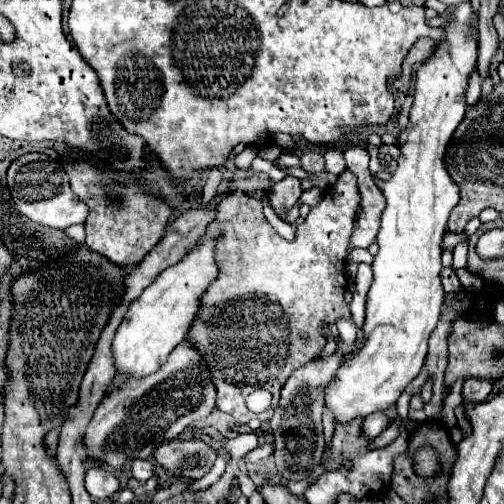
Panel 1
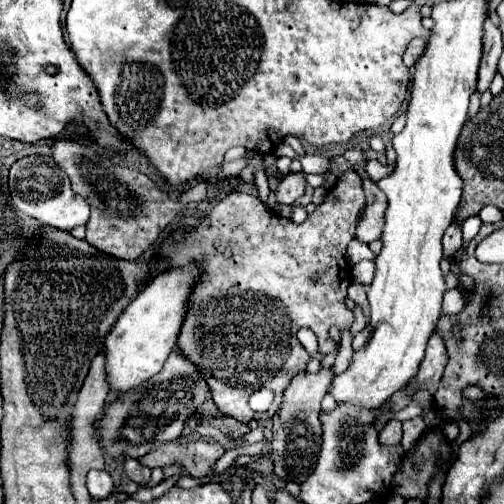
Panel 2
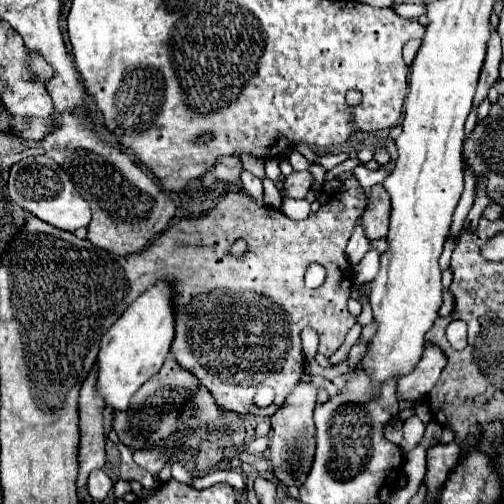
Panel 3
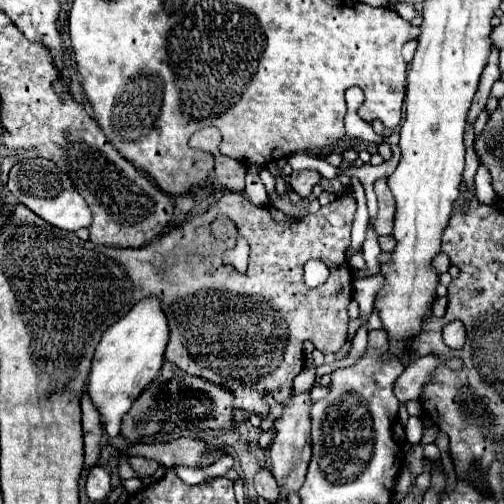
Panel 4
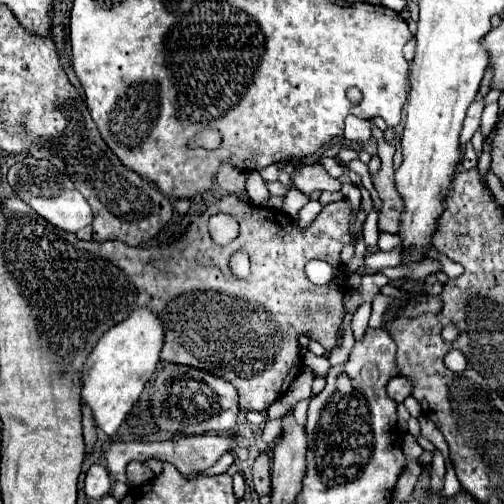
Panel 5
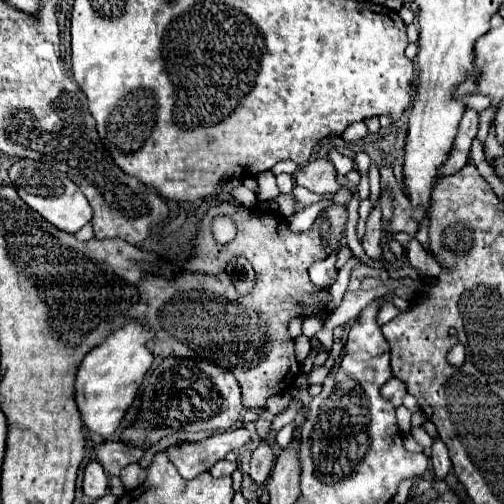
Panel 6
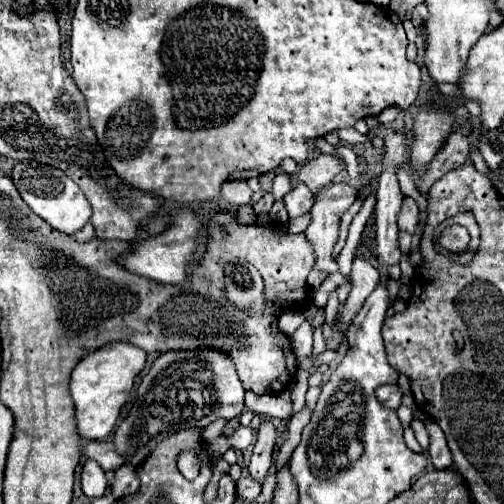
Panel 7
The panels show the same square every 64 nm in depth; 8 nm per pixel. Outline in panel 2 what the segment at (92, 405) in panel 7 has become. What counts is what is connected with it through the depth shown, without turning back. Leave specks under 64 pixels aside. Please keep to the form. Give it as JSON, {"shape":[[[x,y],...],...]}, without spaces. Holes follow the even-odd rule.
{"shape":[[[196,264],[160,272],[144,286],[140,296],[128,304],[128,308],[120,314],[120,320],[116,320],[104,338],[106,380],[116,400],[122,400],[128,392],[162,370],[164,360],[176,346],[180,320],[184,320],[184,304],[188,302],[188,292],[192,290],[192,284],[198,280],[198,276],[200,270]]]}

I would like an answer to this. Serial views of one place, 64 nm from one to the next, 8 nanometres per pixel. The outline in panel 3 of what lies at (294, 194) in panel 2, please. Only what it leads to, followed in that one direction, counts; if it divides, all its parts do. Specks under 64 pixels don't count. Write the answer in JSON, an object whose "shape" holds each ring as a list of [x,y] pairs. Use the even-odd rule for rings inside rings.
{"shape":[[[308,170],[292,172],[290,176],[284,178],[282,192],[284,192],[284,196],[290,196],[290,198],[306,198],[312,184],[314,184],[314,178],[312,178],[312,174]]]}

